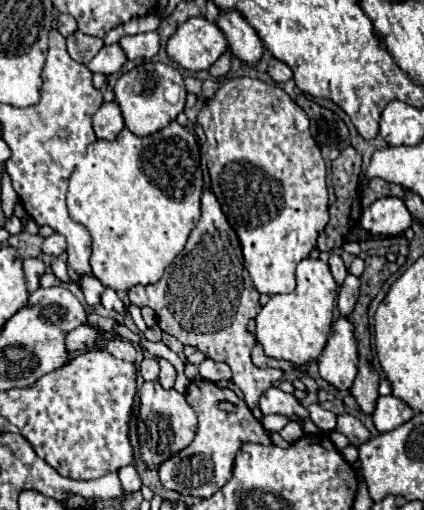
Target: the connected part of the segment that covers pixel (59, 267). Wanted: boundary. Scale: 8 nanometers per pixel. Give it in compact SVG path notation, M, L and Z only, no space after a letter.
M56 258L53 263L51 264L51 268L53 273L62 281L69 284L69 282L75 282L79 288L81 288L81 284L79 284L79 280L71 280L68 276L67 272L67 264L61 261L60 259Z

